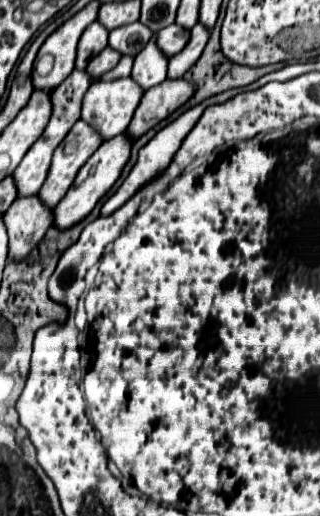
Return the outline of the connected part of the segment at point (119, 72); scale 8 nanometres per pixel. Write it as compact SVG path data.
M123 56L119 60L119 64L109 70L107 74L101 76L101 80L119 80L119 78L127 78L131 74L131 66L133 66L133 56Z

